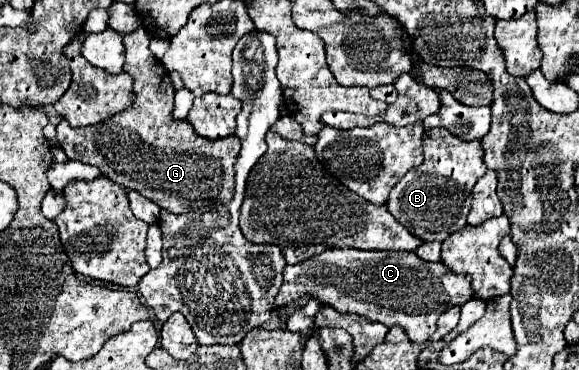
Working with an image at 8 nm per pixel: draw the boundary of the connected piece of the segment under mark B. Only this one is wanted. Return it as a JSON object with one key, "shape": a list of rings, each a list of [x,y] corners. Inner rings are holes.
{"shape":[[[431,128],[423,134],[423,154],[423,164],[409,170],[395,184],[385,206],[413,236],[421,238],[423,242],[443,242],[453,232],[467,226],[471,188],[487,170],[483,166],[483,150],[477,140],[465,142],[447,128]]]}

